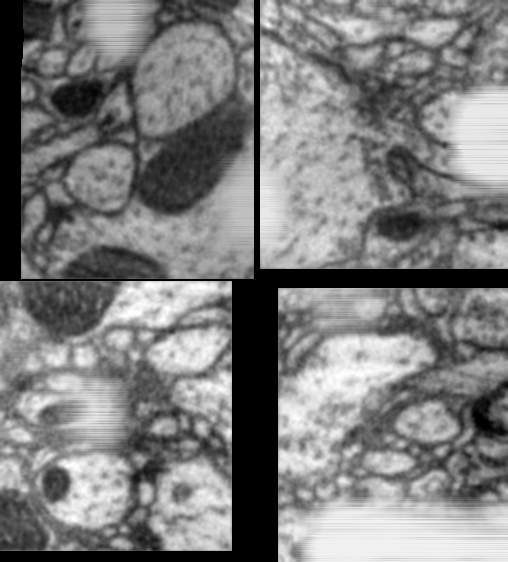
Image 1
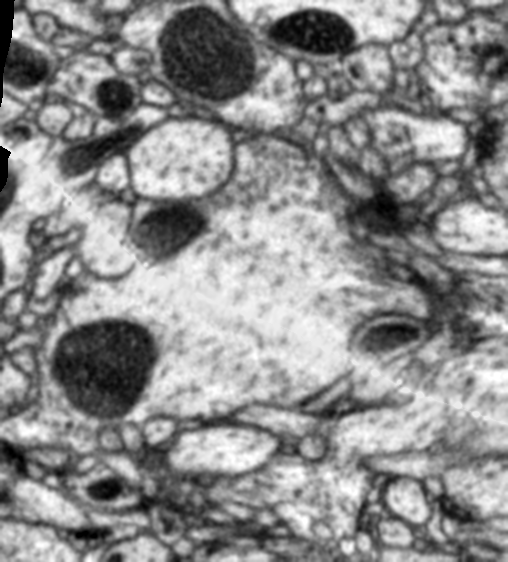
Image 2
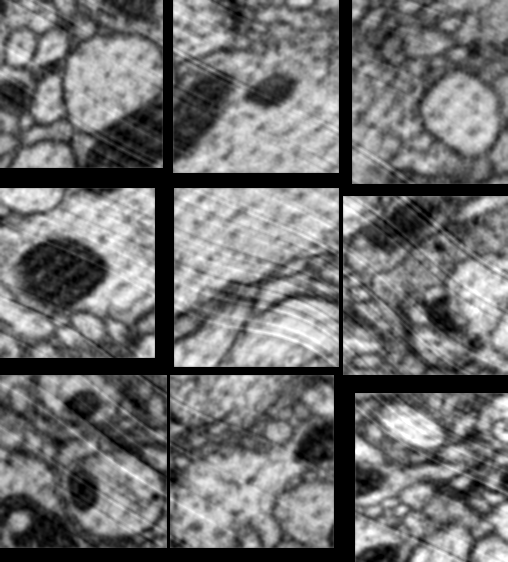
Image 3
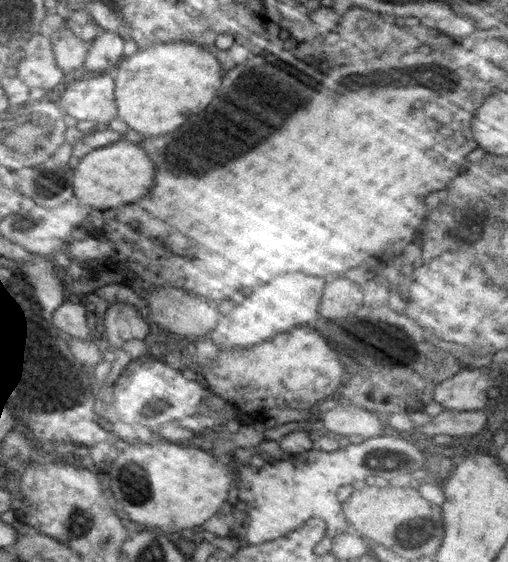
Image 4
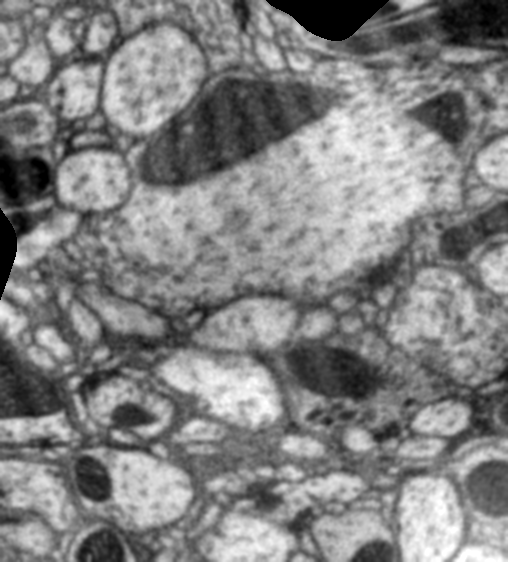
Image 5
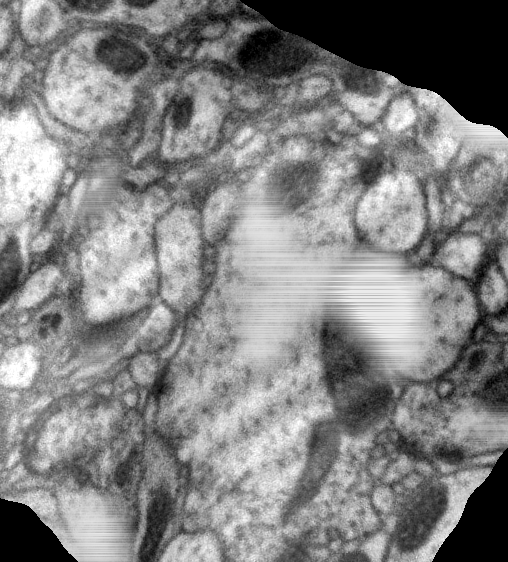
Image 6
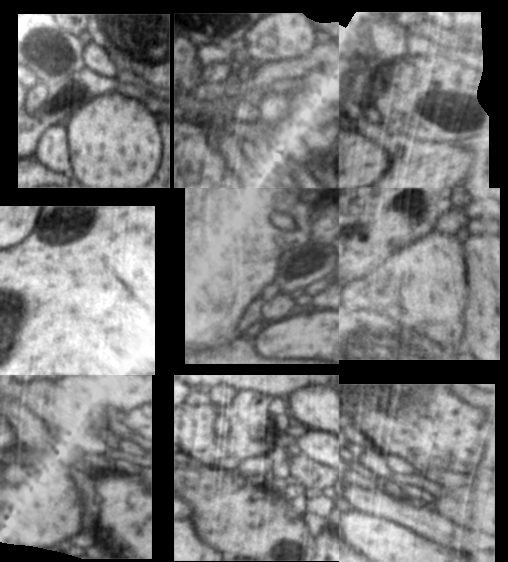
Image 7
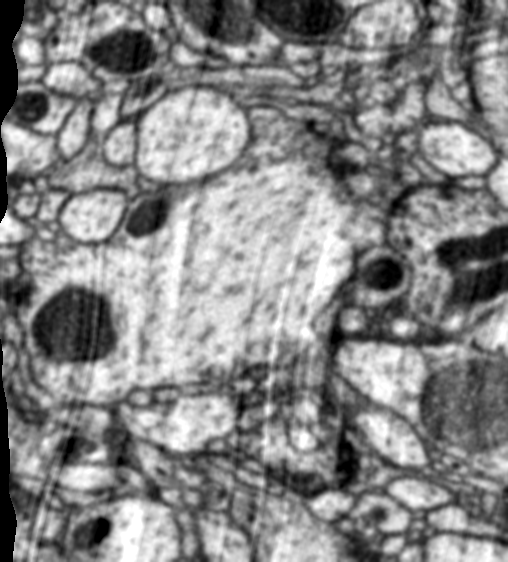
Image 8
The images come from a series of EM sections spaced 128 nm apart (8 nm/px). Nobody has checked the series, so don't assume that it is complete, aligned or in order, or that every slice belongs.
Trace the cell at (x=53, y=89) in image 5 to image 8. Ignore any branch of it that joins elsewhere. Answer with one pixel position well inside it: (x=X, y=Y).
(x=121, y=145)

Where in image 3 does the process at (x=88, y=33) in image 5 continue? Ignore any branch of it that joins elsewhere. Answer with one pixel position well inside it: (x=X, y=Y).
(x=56, y=45)

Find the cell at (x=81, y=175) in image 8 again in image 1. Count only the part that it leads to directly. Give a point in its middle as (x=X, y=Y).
(x=25, y=170)

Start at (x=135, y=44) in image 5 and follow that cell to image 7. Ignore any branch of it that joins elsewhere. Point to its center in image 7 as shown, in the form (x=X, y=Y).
(x=116, y=143)

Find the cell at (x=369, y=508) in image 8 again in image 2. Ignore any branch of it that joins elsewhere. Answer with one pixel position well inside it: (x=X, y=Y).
(x=390, y=560)

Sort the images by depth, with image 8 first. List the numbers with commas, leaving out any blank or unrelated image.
8, 7, 2, 1, 3, 6, 4, 5

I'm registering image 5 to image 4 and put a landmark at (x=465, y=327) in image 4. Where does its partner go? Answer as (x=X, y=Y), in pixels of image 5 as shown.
(x=448, y=358)

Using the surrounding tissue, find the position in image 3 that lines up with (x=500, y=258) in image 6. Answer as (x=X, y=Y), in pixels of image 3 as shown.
(x=26, y=56)

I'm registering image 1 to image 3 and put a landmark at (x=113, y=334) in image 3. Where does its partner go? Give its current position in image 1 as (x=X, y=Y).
(x=136, y=335)

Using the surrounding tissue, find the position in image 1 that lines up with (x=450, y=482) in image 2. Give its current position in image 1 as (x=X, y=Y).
(x=476, y=399)

